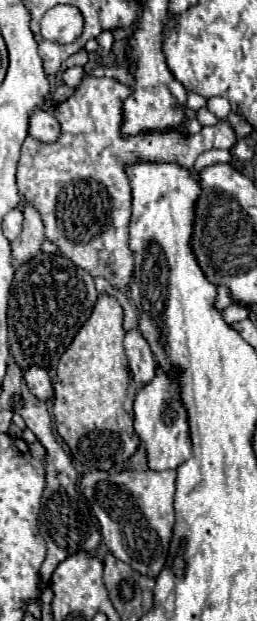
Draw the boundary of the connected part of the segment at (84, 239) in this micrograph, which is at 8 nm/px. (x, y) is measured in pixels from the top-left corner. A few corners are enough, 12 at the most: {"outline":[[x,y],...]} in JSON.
{"outline":[[83,72],[27,136],[19,192],[47,240],[121,290],[133,276],[125,168],[229,150],[227,122],[123,136],[131,86]]}

